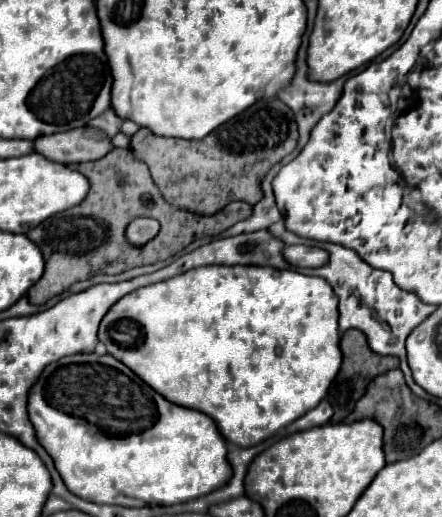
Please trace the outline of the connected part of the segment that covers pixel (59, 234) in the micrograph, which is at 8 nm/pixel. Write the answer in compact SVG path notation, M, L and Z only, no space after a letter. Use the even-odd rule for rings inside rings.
M112 149L106 157L70 165L70 167L80 171L88 179L90 191L80 205L48 217L38 227L30 229L26 235L32 243L40 247L46 261L44 275L36 285L28 289L28 301L34 305L46 303L54 295L60 295L62 291L66 291L72 283L84 281L94 273L116 275L132 267L166 261L168 257L188 247L190 241L194 241L196 237L220 235L240 219L250 217L252 213L252 207L240 201L226 205L222 211L214 215L198 215L198 213L186 213L186 211L182 213L182 209L176 209L164 201L162 193L158 191L156 183L150 177L148 167L142 161L134 159L132 151L128 149ZM120 177L124 177L124 185L118 183ZM134 217L158 217L160 221L160 233L142 247L132 245L124 235L126 225Z

